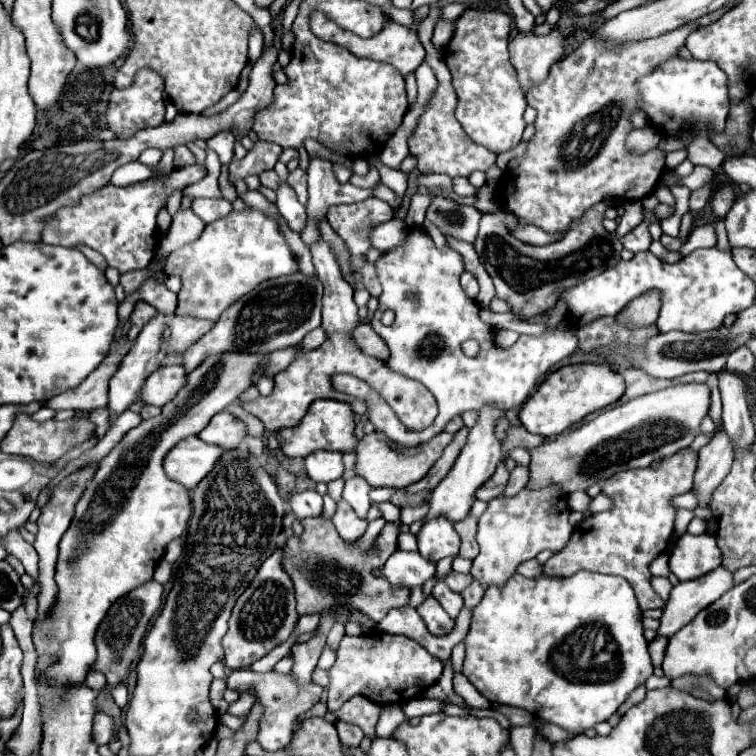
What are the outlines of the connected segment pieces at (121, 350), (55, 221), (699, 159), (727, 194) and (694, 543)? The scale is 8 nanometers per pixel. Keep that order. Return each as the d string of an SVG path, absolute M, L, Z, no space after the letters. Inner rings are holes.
M124 334L112 342L110 352L102 360L102 364L96 368L96 372L90 372L76 388L66 390L64 394L58 394L46 402L46 406L54 410L82 410L82 412L92 412L96 408L106 408L106 392L108 392L108 380L114 376L118 370L122 358L130 352L132 340L128 340Z
M194 164L194 166L172 170L168 174L168 178L162 180L162 182L160 180L144 180L144 182L138 182L138 184L132 184L132 186L106 184L98 192L82 196L76 206L62 206L54 216L44 220L42 242L44 244L56 244L56 246L68 246L68 248L74 248L78 244L90 246L90 248L98 250L106 258L108 266L116 268L120 274L130 272L130 270L142 270L154 258L154 236L158 236L158 230L156 230L156 214L158 214L158 210L166 204L166 198L170 196L170 192L174 192L176 188L182 190L182 188L202 180L204 176L206 176L206 168L200 166L200 164Z
M700 132L688 146L688 160L694 166L700 164L700 166L708 166L708 168L716 170L716 168L720 168L720 164L726 157L726 154L716 150L716 146L710 142L710 138L704 132Z
M724 186L724 188L720 188L720 190L714 194L710 206L712 206L712 210L714 210L714 214L716 214L718 218L724 218L726 212L728 212L728 208L734 204L734 200L736 200L736 196L734 196L732 186Z
M684 534L676 540L670 552L670 572L676 574L680 582L700 578L702 574L718 568L722 564L722 552L710 534Z

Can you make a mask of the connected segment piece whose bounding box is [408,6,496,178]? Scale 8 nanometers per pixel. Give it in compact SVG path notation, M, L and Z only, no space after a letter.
M442 6L432 8L430 14L426 16L426 20L422 22L422 26L418 28L418 36L426 48L426 58L431 68L434 68L436 78L438 78L438 88L434 90L430 102L424 108L424 114L418 118L418 124L414 128L414 132L408 136L408 150L410 156L414 156L418 160L416 170L420 174L448 174L450 178L456 176L470 176L476 170L488 172L494 164L496 164L496 156L492 156L492 152L486 152L486 148L480 148L478 144L472 144L472 140L468 140L466 132L462 130L460 122L454 116L456 110L456 92L452 84L452 76L442 56L432 44L432 36L434 24L442 14Z

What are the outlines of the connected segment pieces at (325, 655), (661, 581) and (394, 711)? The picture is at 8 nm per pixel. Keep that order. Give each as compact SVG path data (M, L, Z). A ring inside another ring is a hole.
M326 644L326 648L322 650L322 656L320 656L320 660L318 660L318 666L324 668L324 670L330 670L332 664L334 664L334 660L336 660L336 650Z
M652 578L652 588L658 592L658 596L660 596L662 600L668 600L670 590L672 590L668 578Z
M386 704L386 706L382 706L382 714L376 724L376 734L392 736L392 732L404 722L408 722L408 716L402 712L400 704Z

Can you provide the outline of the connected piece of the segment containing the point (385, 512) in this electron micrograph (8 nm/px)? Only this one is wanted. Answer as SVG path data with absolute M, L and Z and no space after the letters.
M384 502L384 504L376 504L382 510L382 516L386 522L392 524L400 524L400 508L396 508L392 502Z

